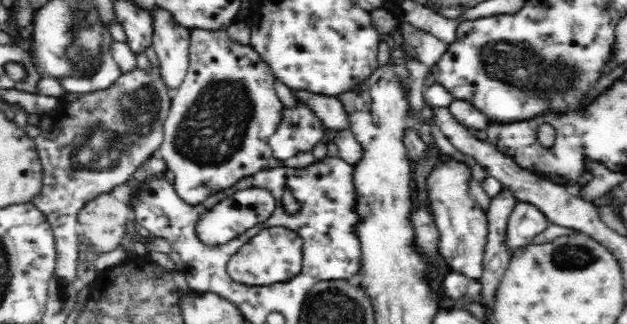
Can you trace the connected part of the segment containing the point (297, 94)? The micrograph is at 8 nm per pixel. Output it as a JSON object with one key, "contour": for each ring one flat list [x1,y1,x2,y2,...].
{"contour":[[292,89,291,93,299,101,307,103,326,128,345,129,348,127,347,112,337,96,315,95,305,89]]}

